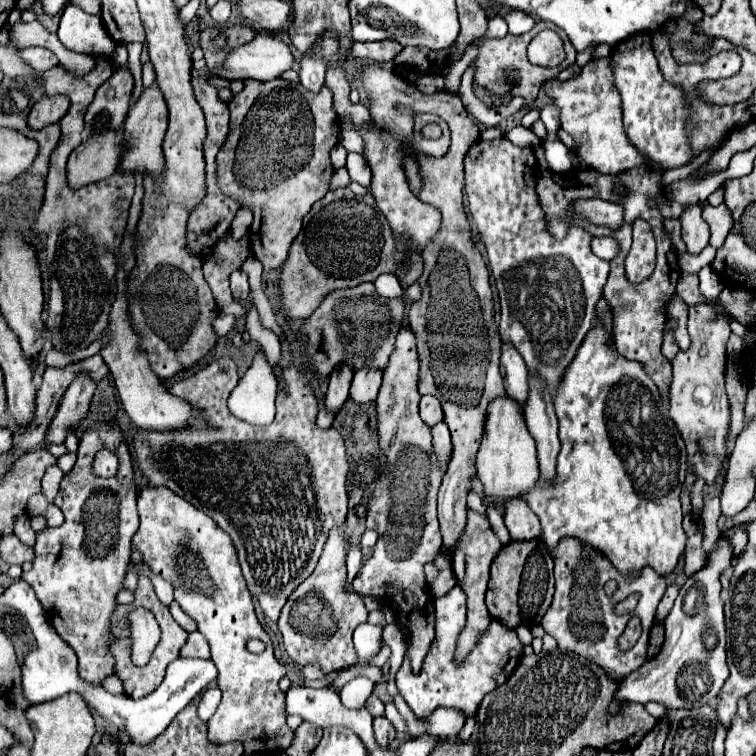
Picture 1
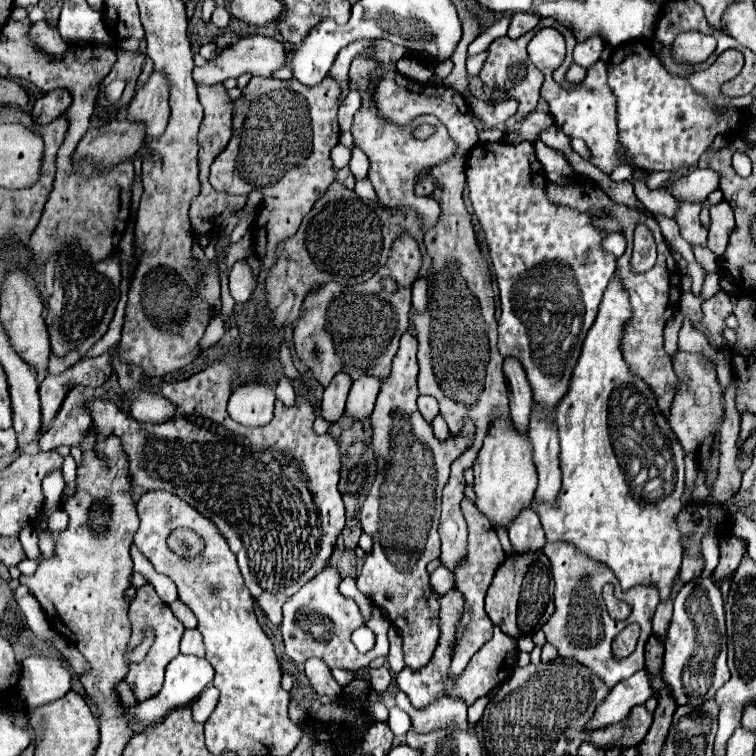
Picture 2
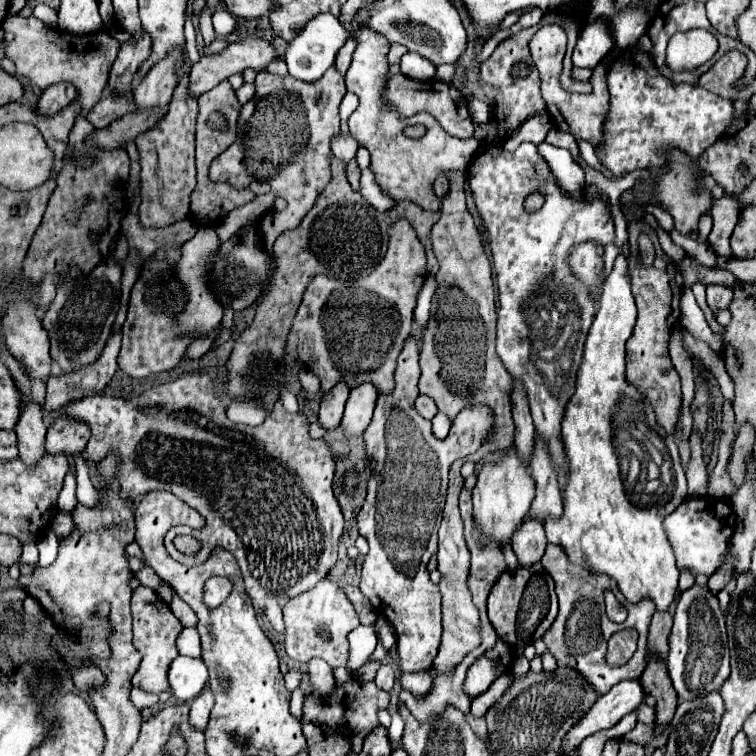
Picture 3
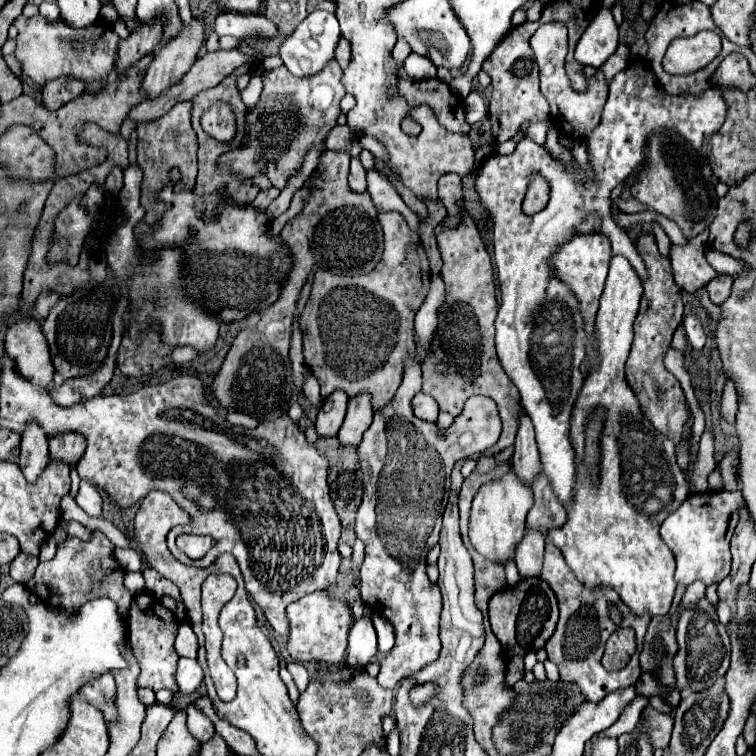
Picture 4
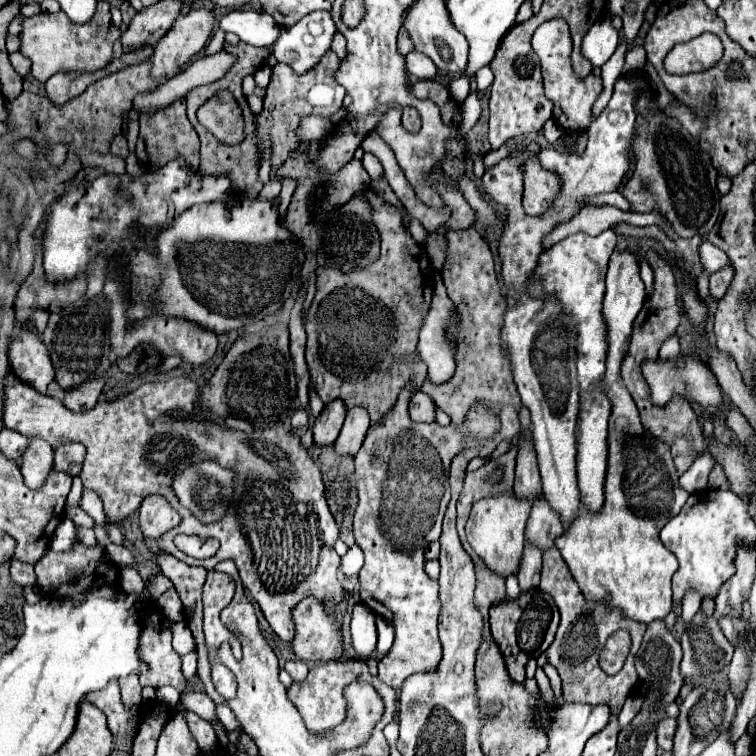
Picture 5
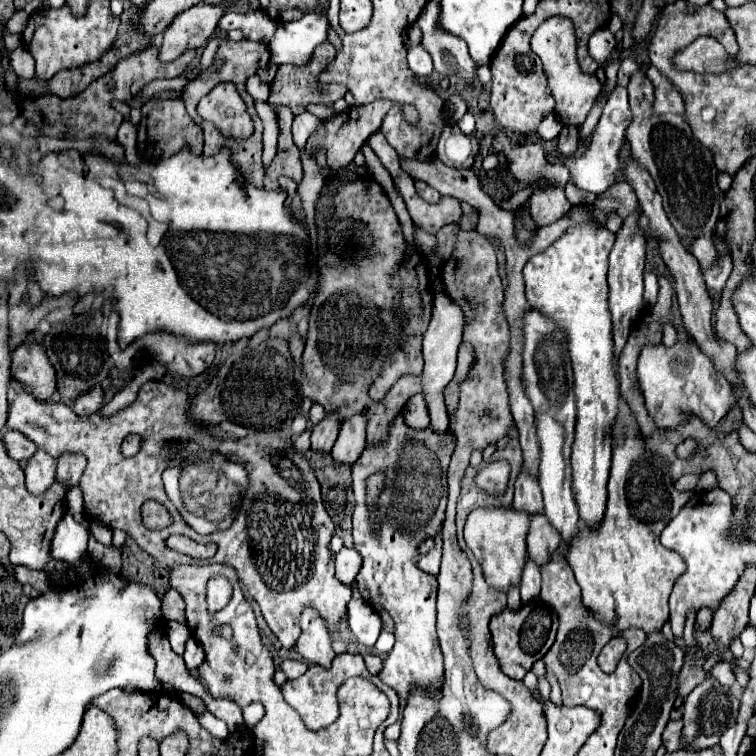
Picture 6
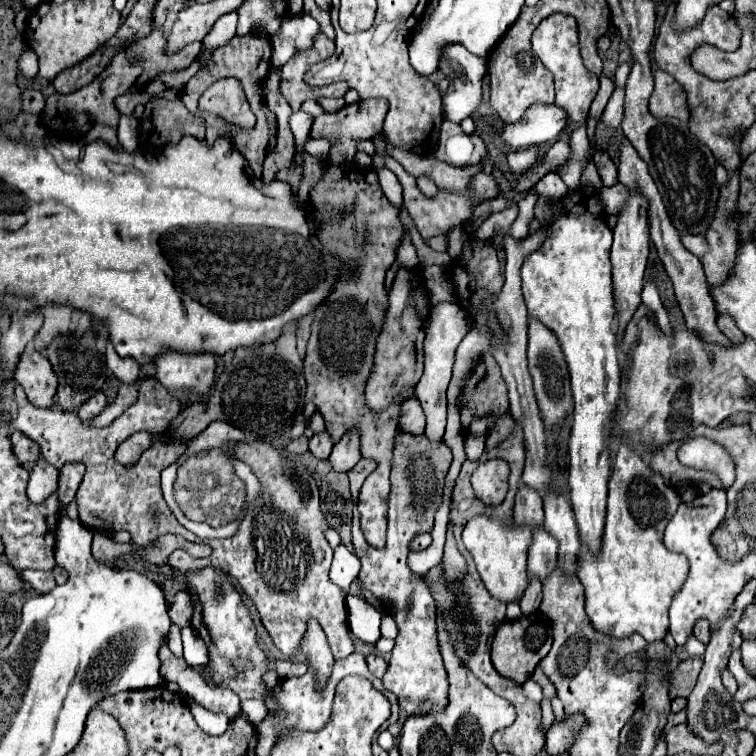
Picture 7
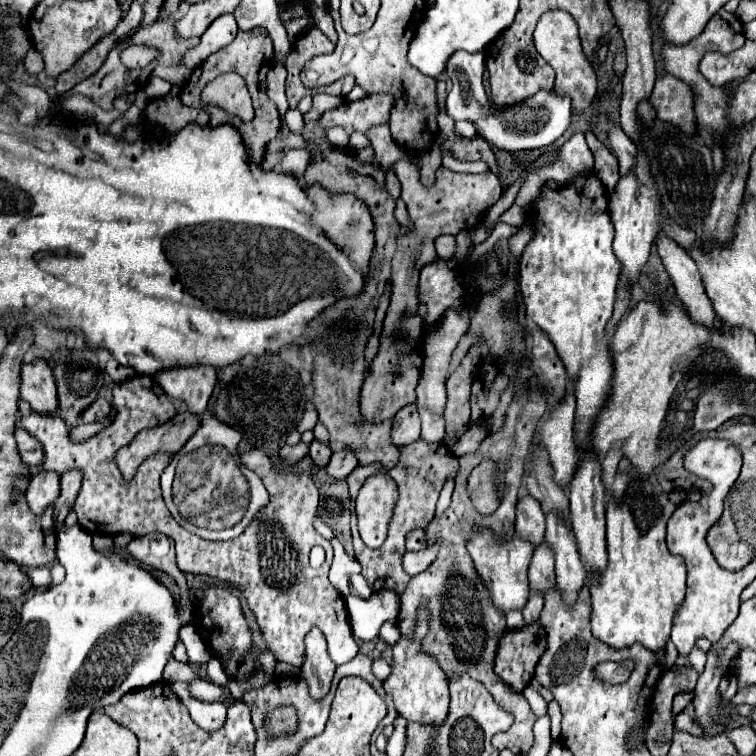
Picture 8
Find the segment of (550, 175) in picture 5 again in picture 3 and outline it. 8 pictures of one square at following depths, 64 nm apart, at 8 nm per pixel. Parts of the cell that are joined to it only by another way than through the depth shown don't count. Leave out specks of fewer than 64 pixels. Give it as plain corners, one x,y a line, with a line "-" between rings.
534,190
534,192
528,194
528,198
524,202
524,208
528,212
536,212
536,210
540,210
542,204
544,204
544,192
542,190

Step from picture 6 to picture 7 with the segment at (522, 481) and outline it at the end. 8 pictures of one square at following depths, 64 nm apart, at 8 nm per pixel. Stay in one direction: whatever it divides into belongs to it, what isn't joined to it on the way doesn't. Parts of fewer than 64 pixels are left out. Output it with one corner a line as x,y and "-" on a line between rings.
522,484
516,494
514,522
516,526
528,526
528,528
540,528
544,524
542,498
538,496
536,490
528,488
526,484

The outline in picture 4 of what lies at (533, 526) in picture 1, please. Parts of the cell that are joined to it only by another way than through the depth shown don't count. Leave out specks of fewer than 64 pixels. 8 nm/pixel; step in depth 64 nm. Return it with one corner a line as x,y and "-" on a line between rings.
526,530
522,542
516,548
516,566
522,580
524,576
540,574
542,556
544,556
544,536
536,530

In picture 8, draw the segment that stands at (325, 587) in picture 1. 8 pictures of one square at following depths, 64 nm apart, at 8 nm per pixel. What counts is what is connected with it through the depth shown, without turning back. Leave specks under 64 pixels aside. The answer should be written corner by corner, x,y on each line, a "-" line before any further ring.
312,628
306,636
306,660
300,668
300,678
308,684
314,700
322,700
330,692
334,668
336,664
328,656
324,634
318,628

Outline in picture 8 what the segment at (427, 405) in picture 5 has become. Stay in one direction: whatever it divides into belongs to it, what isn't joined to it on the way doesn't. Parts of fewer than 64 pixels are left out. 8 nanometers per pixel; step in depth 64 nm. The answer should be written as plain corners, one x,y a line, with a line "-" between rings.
414,404
404,406
392,420
392,446
404,448
420,438
420,416

